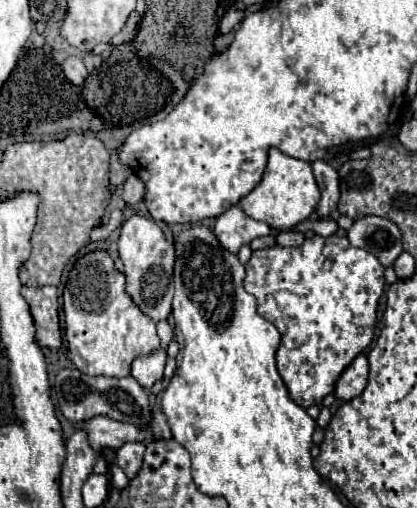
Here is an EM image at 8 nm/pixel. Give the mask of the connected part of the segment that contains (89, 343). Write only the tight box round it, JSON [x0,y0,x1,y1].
[63,251,159,377]

